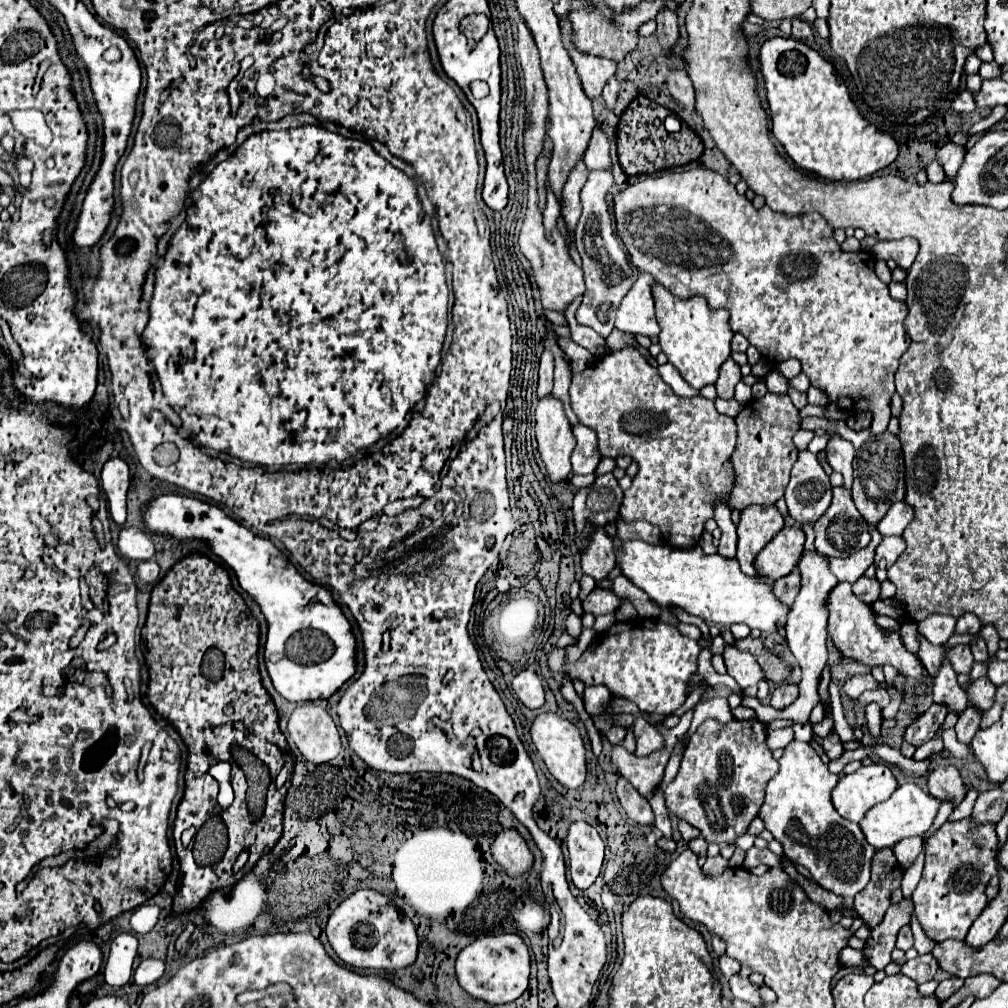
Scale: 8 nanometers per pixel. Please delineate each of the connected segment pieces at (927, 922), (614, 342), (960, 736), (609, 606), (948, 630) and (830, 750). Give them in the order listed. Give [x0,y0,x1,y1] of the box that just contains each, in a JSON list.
[[911,820,997,942],[606,328,637,351],[955,706,981,744],[583,588,619,616],[919,614,957,644],[823,732,843,760]]

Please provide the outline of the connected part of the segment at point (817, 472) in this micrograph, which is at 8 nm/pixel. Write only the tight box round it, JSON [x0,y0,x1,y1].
[785,450,831,526]

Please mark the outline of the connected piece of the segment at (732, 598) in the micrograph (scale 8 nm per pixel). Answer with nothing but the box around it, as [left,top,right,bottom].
[613,540,787,632]

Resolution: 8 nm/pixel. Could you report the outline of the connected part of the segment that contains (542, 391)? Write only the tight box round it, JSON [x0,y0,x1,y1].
[537,346,553,396]

